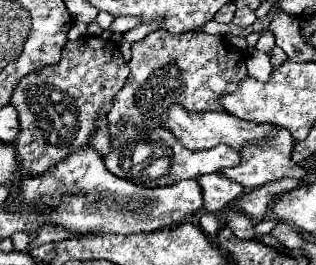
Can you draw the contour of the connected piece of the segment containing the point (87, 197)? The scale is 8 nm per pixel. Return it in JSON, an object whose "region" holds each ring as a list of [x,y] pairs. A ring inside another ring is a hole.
{"region":[[[78,149],[64,163],[48,169],[42,175],[28,177],[22,185],[24,197],[36,201],[34,197],[44,195],[44,201],[52,205],[52,217],[48,223],[60,225],[68,231],[92,231],[92,233],[116,233],[116,231],[136,231],[148,233],[162,227],[180,223],[186,215],[202,209],[202,187],[198,181],[180,181],[168,187],[148,189],[134,185],[120,177],[114,177],[106,167],[102,157],[92,149]]]}

